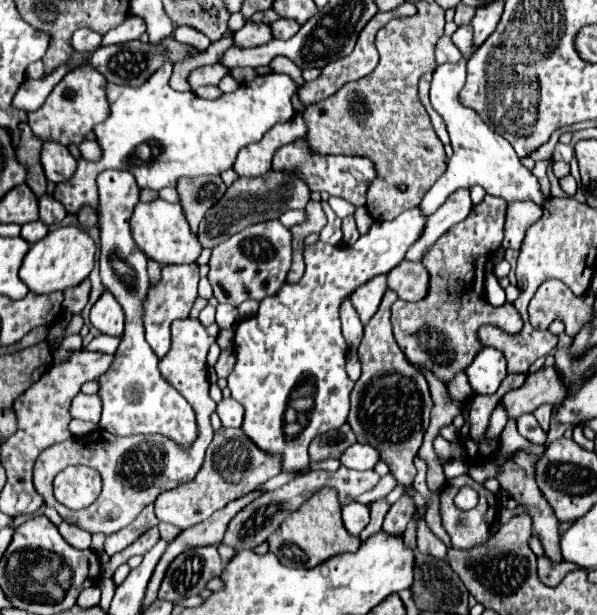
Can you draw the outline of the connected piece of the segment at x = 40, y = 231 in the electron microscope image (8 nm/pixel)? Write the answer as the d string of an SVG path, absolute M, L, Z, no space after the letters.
M32 221L32 223L22 225L22 237L24 237L30 245L36 243L36 241L40 241L46 233L48 233L48 227L46 227L42 221Z

